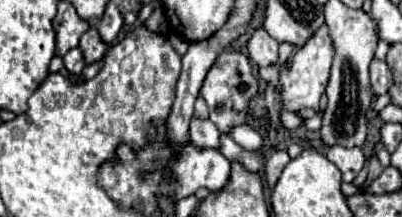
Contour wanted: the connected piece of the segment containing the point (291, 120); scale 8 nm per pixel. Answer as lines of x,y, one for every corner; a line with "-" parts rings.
283,110
281,112
282,125
289,130
297,129
302,121
303,120
300,119
300,117
298,117
298,115
294,112
289,112
287,110

